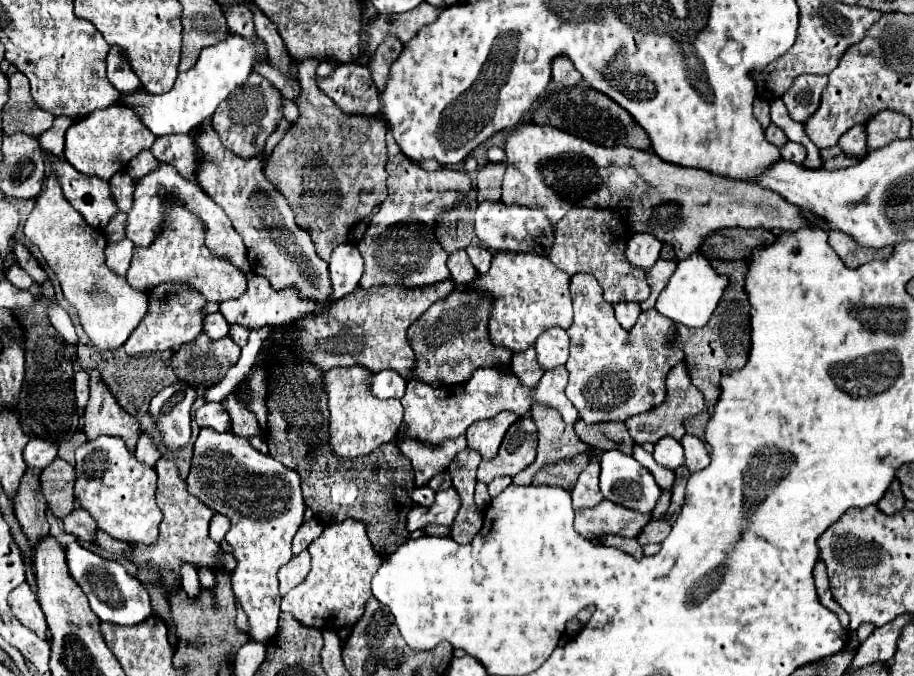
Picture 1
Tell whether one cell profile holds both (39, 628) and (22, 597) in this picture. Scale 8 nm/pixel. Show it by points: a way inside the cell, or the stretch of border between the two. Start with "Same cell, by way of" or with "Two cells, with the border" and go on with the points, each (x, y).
Same cell, by way of (30, 613)

